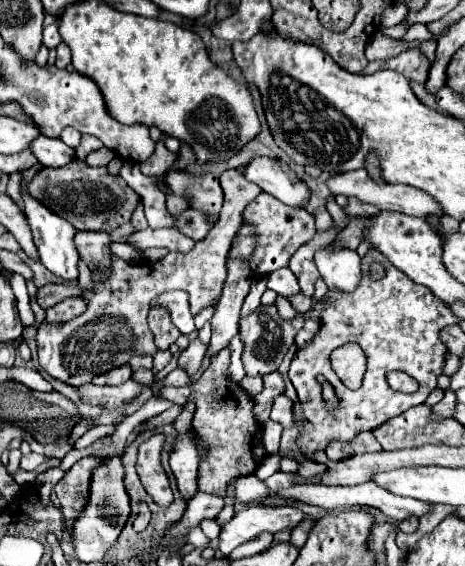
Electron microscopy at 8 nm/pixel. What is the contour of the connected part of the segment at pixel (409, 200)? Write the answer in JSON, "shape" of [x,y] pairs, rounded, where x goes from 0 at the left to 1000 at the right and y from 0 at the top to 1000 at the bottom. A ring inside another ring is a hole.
{"shape":[[[759,300],[759,304],[738,304],[738,307],[720,307],[703,318],[703,332],[712,336],[716,346],[738,343],[738,346],[768,346],[776,357],[802,360],[815,371],[849,371],[849,375],[871,375],[884,382],[918,382],[918,378],[940,378],[953,382],[953,375],[944,371],[944,364],[935,364],[935,357],[927,357],[923,343],[910,343],[910,336],[892,336],[888,329],[862,329],[862,325],[828,325],[828,322],[811,322],[794,311],[794,304],[781,300]]]}

